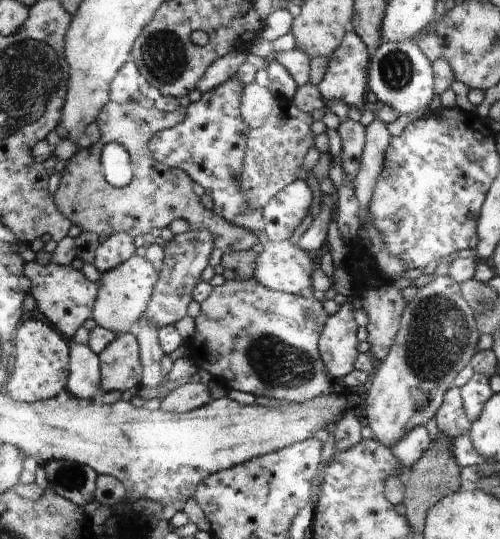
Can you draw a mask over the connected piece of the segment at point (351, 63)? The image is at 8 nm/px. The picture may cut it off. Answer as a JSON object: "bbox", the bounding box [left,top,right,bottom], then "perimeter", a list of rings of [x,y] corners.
{"bbox":[317,30,369,112],"perimeter":[[[349,30],[343,38],[343,44],[331,58],[327,60],[327,70],[323,80],[317,84],[323,102],[327,100],[341,100],[347,108],[357,108],[359,112],[365,112],[363,108],[363,94],[365,94],[365,78],[367,74],[367,60],[369,52],[365,52],[363,40]]]}

